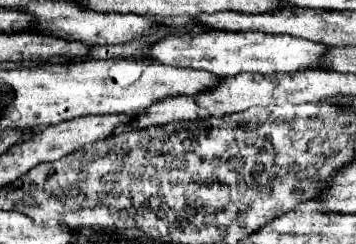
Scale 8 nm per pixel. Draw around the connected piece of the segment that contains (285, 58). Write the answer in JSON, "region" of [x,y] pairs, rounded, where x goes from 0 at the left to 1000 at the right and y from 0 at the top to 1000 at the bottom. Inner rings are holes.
{"region":[[[593,123],[576,139],[514,139],[514,148],[469,148],[441,172],[419,205],[419,238],[480,262],[503,279],[553,279],[598,295],[621,320],[666,311],[683,295],[705,303],[829,303],[840,287],[896,279],[913,246],[913,221],[930,189],[902,172],[823,156],[812,139],[744,139],[744,131],[638,131],[638,123]]]}

